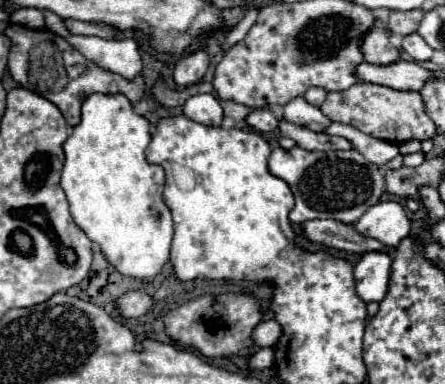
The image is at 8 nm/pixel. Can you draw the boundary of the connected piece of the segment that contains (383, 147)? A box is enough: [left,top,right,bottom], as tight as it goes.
[326,122,398,168]

